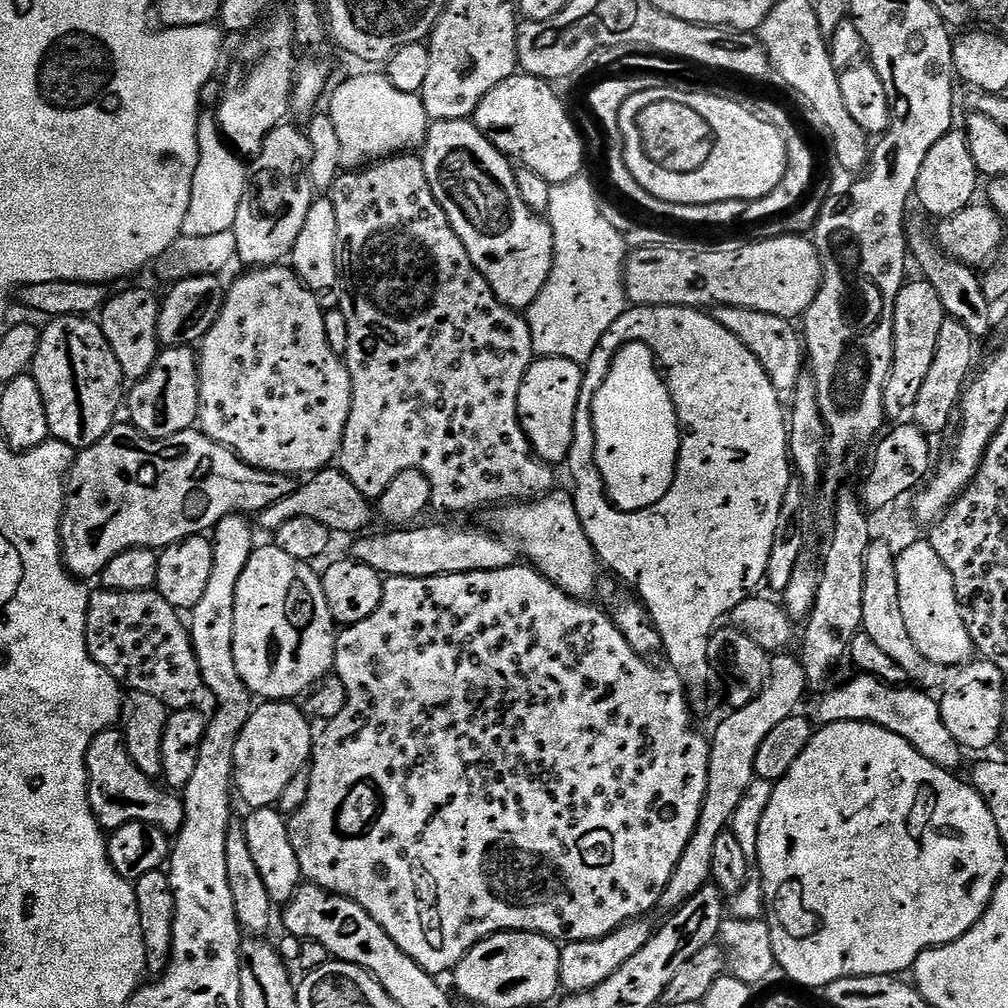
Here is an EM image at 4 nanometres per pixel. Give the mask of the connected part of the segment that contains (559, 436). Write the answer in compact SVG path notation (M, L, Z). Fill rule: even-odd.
M545 356L533 359L522 382L520 424L533 445L540 446L543 440L548 444L556 444L556 456L560 462L567 461L568 451L574 442L574 414L578 406L578 394L582 390L583 377L584 369L581 365L566 358ZM532 396L541 396L544 404Z

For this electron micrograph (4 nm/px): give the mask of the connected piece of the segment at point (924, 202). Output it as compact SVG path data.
M953 130L930 149L930 154L926 154L926 162L922 162L922 170L918 174L914 200L925 208L921 209L929 217L953 216L977 199L976 187L980 183L982 184L982 177L970 154L967 131Z

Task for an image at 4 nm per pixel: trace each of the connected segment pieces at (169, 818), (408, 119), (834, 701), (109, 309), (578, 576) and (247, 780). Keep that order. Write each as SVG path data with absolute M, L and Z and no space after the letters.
M107 728L102 734L92 739L86 766L88 767L90 806L101 828L111 830L126 822L137 820L158 826L169 834L180 831L184 821L183 799L165 790L153 777L142 774L142 770L134 766L124 745L124 737L116 728Z
M387 75L352 76L331 93L332 105L326 108L332 117L334 131L342 145L341 169L359 170L390 156L416 150L428 138L429 119L424 103L414 92L398 90Z
M856 674L853 680L846 681L841 688L836 688L821 698L816 716L815 719L820 719L821 725L862 720L865 724L882 726L898 734L898 738L906 738L906 742L910 742L914 750L932 760L939 768L956 770L964 760L965 753L960 743L956 741L954 734L950 734L950 730L946 730L946 722L942 722L939 699L916 686L893 686L885 684L877 676Z
M128 288L111 297L98 316L98 323L105 332L118 363L129 381L141 380L154 366L156 357L162 351L158 338L158 314L160 300L144 288Z
M553 490L538 500L493 507L490 512L493 524L491 527L497 533L518 542L523 555L524 552L528 555L527 563L568 596L588 598L600 584L600 557L596 555L594 546L578 518L573 493L560 491Z
M264 702L253 707L250 718L240 726L232 755L234 792L248 803L249 809L279 805L282 790L298 770L308 768L312 758L314 731L304 712L292 702Z

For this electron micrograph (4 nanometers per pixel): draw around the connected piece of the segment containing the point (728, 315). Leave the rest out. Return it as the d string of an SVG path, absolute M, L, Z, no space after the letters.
M722 304L711 309L710 315L722 327L730 330L758 358L758 362L766 370L766 378L770 378L770 386L778 394L781 404L791 405L796 397L798 382L806 372L806 341L799 327L795 328L792 320L782 318L778 314L766 314L753 308L735 308Z

